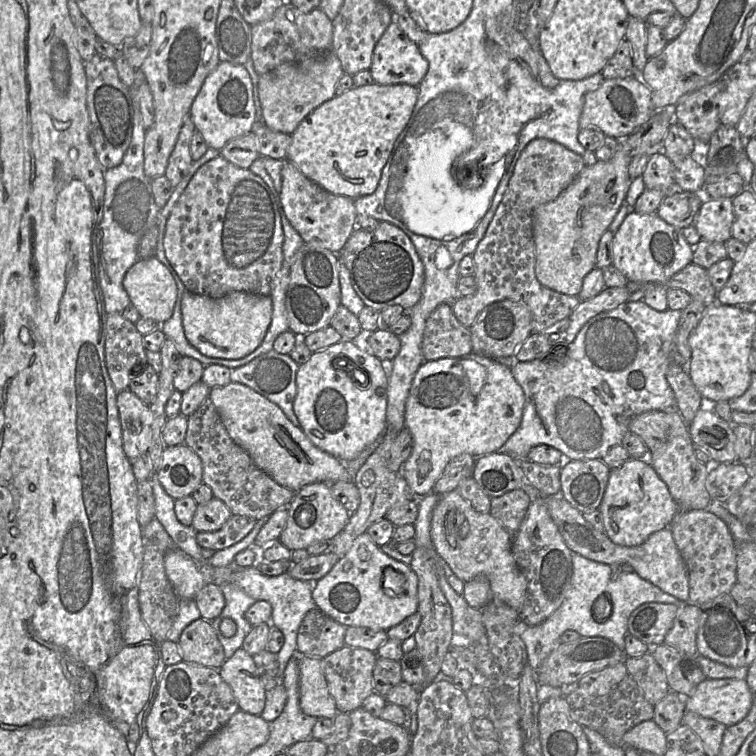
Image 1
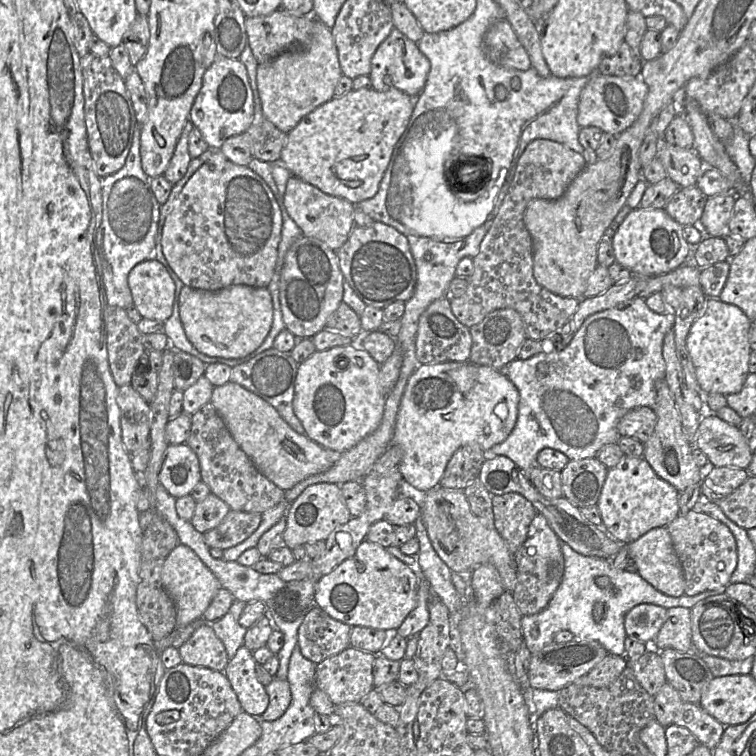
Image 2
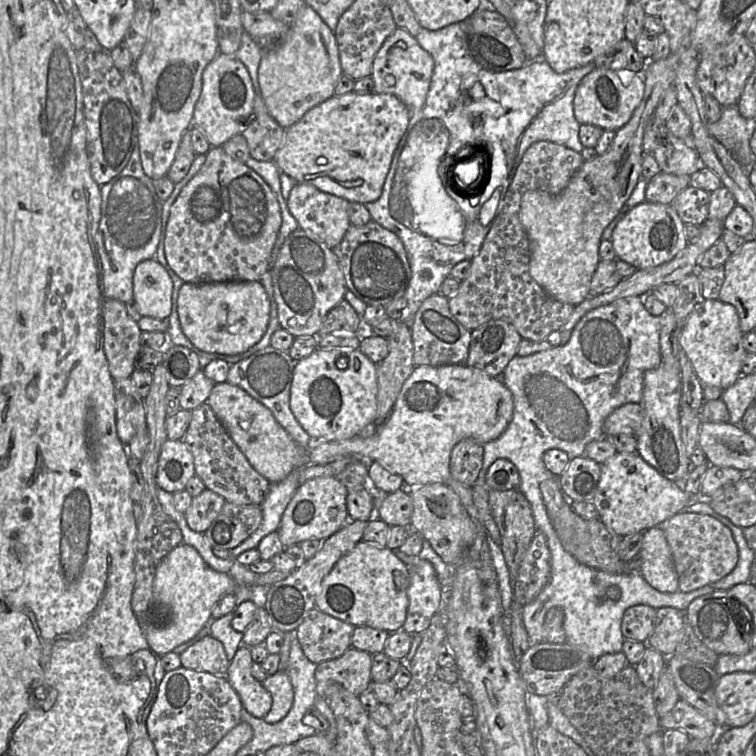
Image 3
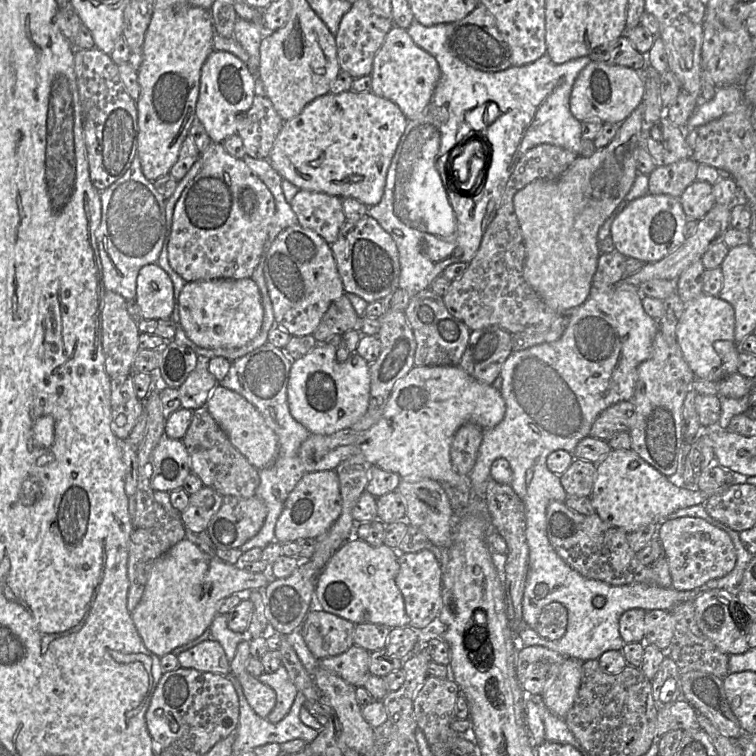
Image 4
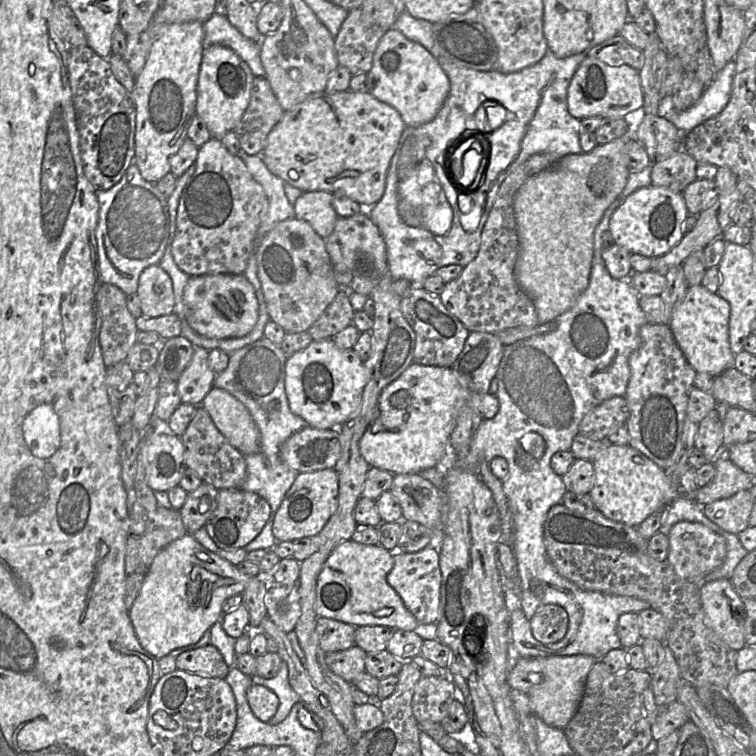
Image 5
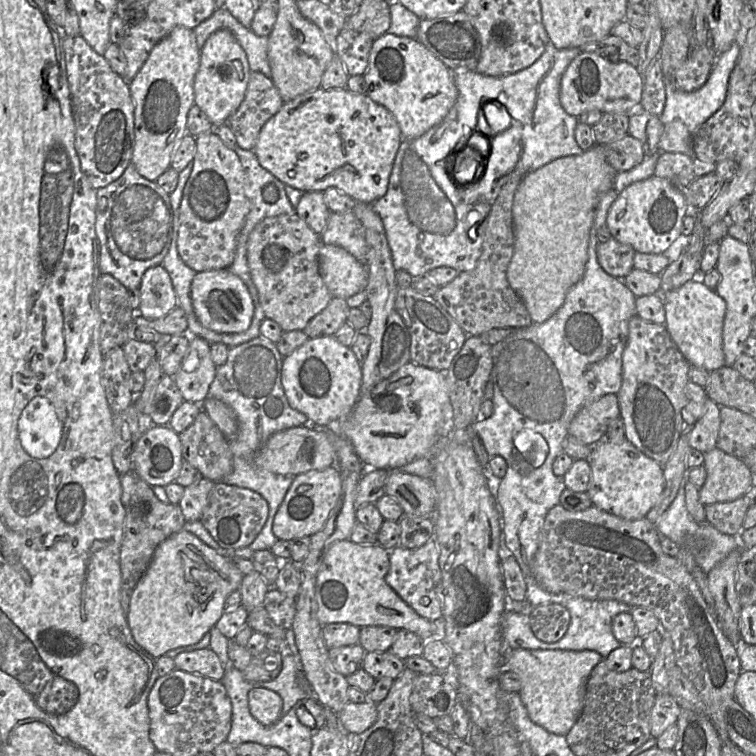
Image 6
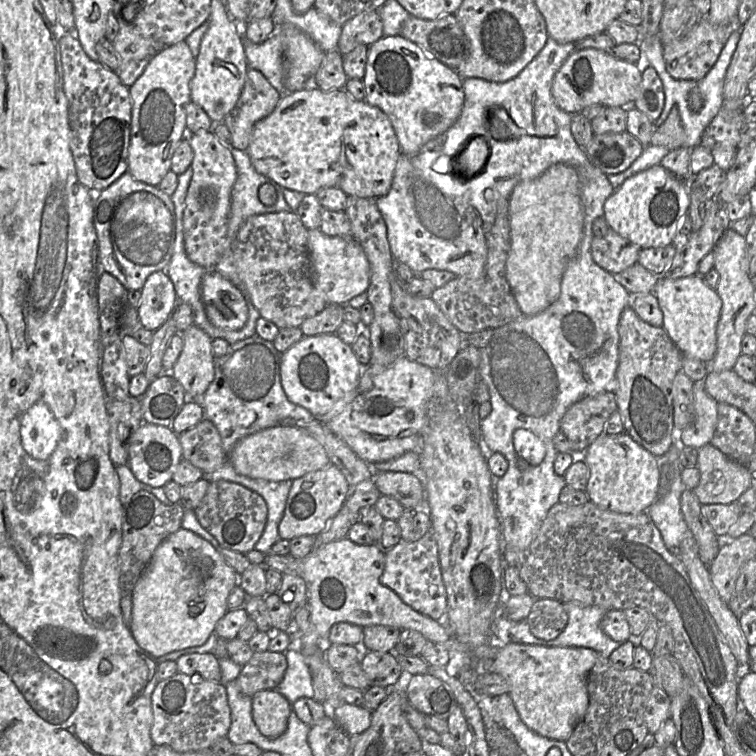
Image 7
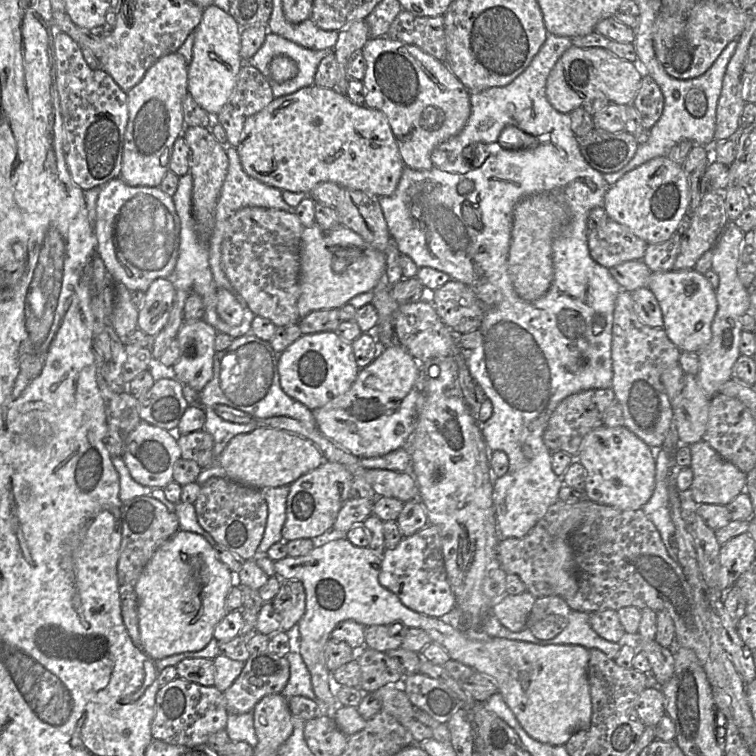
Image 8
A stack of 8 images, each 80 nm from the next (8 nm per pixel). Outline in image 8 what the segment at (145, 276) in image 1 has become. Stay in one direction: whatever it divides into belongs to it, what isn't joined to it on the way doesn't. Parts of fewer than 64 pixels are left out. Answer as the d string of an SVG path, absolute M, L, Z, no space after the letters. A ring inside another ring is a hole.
M155 279L144 292L144 298L138 308L138 328L151 337L157 335L169 318L175 292L170 279Z

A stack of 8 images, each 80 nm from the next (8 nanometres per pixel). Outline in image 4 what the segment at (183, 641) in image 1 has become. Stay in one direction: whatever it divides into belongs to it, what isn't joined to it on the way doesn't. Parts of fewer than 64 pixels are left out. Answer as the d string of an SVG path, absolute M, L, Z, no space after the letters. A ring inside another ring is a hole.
M207 639L183 651L178 656L183 668L193 668L202 672L211 672L223 676L231 675L230 663L221 644Z

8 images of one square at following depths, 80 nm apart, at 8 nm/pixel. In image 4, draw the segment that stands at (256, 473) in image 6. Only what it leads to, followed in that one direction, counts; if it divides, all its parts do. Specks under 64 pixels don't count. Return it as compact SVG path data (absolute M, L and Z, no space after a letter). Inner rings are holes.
M267 342L232 361L228 374L218 382L221 386L239 393L253 404L263 415L268 426L276 433L279 442L279 454L274 464L259 470L260 484L255 496L267 506L266 520L261 530L239 548L242 552L254 547L265 548L275 540L276 523L285 501L296 484L307 473L300 460L299 449L310 432L291 415L288 404L288 383L293 361L283 348L275 347Z

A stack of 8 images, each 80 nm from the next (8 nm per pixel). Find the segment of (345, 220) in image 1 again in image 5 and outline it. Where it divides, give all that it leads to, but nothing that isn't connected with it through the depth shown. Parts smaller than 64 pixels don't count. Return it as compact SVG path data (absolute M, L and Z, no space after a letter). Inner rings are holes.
M327 191L303 192L295 202L297 219L308 222L324 239L328 238L339 218L333 207L333 194Z

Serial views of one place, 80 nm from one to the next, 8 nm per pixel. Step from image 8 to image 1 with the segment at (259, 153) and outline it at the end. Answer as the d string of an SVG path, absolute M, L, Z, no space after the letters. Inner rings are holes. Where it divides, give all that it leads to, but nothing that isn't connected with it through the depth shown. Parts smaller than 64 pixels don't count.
M373 83L353 87L324 102L291 134L286 160L326 191L356 199L372 194L394 143L411 118L418 87Z

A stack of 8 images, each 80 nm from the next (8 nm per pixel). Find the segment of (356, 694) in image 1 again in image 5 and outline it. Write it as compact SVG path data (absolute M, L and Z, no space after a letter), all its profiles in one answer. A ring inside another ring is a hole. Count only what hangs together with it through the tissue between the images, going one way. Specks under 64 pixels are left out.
M353 645L346 650L327 653L325 657L330 670L351 683L365 672L366 656L366 651Z

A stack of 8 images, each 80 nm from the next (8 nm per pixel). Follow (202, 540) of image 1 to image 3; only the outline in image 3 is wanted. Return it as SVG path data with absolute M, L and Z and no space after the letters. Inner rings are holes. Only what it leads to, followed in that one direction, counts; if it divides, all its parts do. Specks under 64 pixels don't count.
M225 502L205 537L212 548L232 550L248 539L263 519L259 505L236 505Z

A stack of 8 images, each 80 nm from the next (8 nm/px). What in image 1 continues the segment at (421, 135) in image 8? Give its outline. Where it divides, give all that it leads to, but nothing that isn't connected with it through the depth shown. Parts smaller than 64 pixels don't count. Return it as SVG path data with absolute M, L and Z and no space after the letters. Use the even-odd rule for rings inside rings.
M393 20L377 42L370 72L380 85L408 84L418 87L428 71L428 61Z

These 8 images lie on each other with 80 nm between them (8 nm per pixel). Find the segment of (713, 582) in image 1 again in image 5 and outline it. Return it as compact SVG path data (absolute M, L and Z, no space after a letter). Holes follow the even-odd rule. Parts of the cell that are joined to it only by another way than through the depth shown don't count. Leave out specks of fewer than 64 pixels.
M680 521L670 529L667 536L669 538L667 561L673 566L675 573L686 581L697 583L725 561L727 554L725 539L701 523Z

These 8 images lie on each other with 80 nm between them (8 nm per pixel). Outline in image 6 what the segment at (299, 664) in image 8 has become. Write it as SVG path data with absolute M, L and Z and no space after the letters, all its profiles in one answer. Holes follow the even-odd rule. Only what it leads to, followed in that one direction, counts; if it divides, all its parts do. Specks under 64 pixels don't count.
M292 653L282 654L282 669L278 676L271 681L255 683L255 686L268 688L278 693L283 700L282 716L300 700L309 695L298 685L298 664Z

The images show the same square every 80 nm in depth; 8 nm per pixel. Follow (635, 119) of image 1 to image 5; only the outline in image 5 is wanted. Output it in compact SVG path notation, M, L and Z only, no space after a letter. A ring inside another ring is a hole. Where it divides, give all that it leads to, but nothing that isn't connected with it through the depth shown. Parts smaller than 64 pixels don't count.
M586 57L575 72L567 96L569 113L582 120L588 117L633 118L642 110L644 94L639 72L627 64L610 66Z

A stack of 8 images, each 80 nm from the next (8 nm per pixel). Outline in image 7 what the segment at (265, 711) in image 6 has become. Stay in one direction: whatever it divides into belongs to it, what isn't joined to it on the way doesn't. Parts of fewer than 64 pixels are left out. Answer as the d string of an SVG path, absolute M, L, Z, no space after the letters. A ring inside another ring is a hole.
M275 689L260 690L252 696L252 717L259 731L270 739L287 729L292 711L290 702Z

